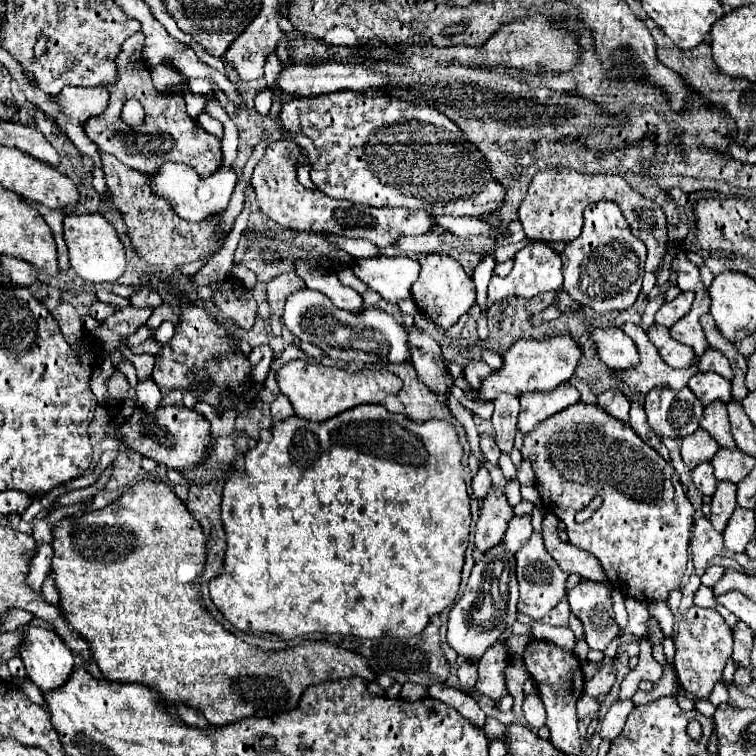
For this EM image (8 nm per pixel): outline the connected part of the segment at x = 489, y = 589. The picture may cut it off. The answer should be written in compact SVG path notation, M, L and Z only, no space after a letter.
M504 542L496 544L496 548L476 558L464 594L452 606L448 620L448 644L462 658L480 658L498 640L498 636L516 622L518 582L514 570L516 570L516 558L512 552L504 548Z

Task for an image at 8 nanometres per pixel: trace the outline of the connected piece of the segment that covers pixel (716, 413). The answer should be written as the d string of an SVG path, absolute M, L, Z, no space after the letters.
M710 404L704 408L704 414L700 418L700 428L704 428L708 434L714 436L714 440L724 448L736 448L734 438L730 434L730 422L726 414L726 404Z

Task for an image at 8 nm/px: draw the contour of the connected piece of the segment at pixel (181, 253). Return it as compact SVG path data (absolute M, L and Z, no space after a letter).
M102 152L102 170L106 176L106 186L110 192L110 198L114 206L122 212L122 218L128 226L128 234L132 238L132 244L136 246L140 258L144 262L154 264L162 272L162 280L168 282L170 272L182 264L194 262L204 256L214 256L214 250L222 248L222 240L216 238L216 228L220 218L208 218L204 222L184 222L180 216L168 208L168 204L162 198L156 198L150 190L150 180L146 174L140 174L128 166L124 166L120 160L116 160L112 154Z

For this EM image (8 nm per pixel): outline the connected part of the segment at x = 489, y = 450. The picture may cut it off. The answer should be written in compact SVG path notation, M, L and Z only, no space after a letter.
M480 434L480 450L484 452L484 456L494 464L498 466L498 456L500 456L500 448L496 444L494 438L486 436L486 434Z

